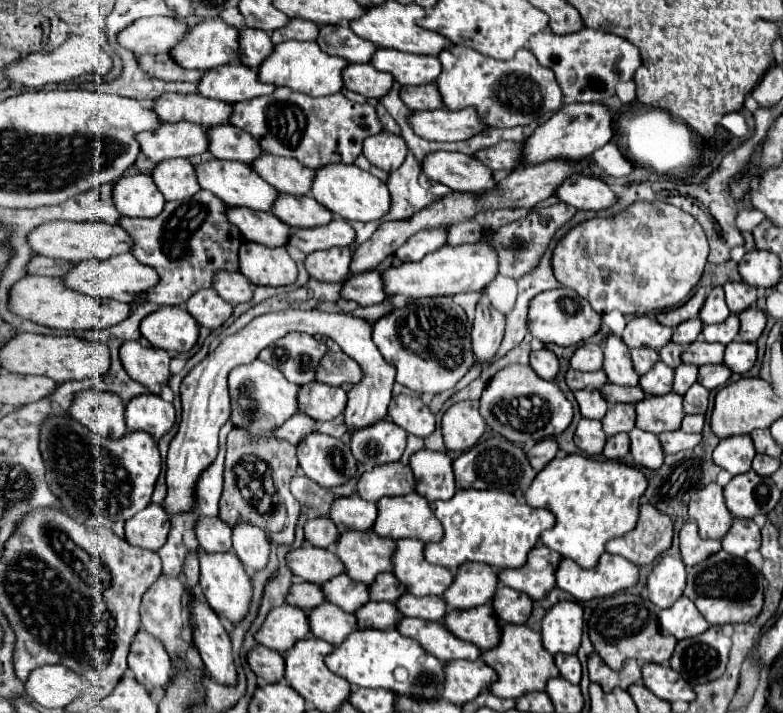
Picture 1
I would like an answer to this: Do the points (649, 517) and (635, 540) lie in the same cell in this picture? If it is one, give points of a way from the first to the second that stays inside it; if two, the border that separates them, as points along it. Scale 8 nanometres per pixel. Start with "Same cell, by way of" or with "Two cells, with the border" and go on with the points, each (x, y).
Same cell, by way of (640, 527)

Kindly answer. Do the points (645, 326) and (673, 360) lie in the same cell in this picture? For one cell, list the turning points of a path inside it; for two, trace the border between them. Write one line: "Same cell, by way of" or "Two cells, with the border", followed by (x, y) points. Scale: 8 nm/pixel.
Two cells, with the border (659, 351), (660, 349), (662, 349), (663, 346), (666, 346), (668, 345), (668, 343), (671, 342)

